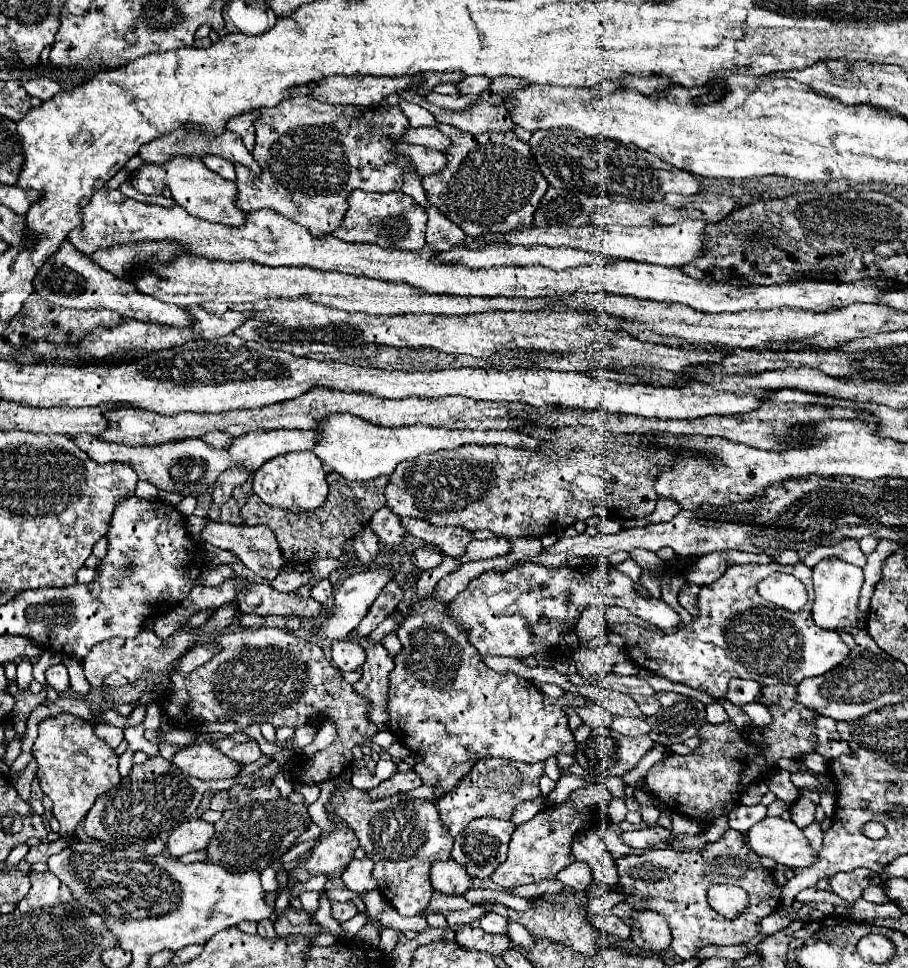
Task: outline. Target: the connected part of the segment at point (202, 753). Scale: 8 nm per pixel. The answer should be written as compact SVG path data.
M204 742L198 746L188 746L176 752L174 764L188 776L198 780L222 780L236 778L242 764L230 760L216 746Z

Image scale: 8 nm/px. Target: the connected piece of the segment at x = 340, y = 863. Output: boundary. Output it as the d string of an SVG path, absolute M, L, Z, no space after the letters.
M338 826L316 844L312 858L298 864L294 870L290 870L290 874L296 876L300 882L306 882L308 878L318 874L338 878L342 874L342 868L354 858L356 848L358 838L354 836L354 832L350 828Z

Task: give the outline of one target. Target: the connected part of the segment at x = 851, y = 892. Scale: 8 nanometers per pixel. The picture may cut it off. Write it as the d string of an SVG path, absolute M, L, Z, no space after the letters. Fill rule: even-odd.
M856 868L852 872L838 872L836 876L830 878L832 892L838 894L850 906L862 896L862 890L872 884L882 884L882 878L880 874L874 874L872 870L866 868Z

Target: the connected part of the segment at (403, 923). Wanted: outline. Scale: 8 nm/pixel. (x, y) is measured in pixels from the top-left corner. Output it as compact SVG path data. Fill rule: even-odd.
M392 906L388 910L384 910L382 916L378 916L378 924L380 924L380 930L394 928L394 930L402 930L402 932L408 932L408 930L422 932L424 928L428 928L426 918L406 918L406 916L400 916Z

